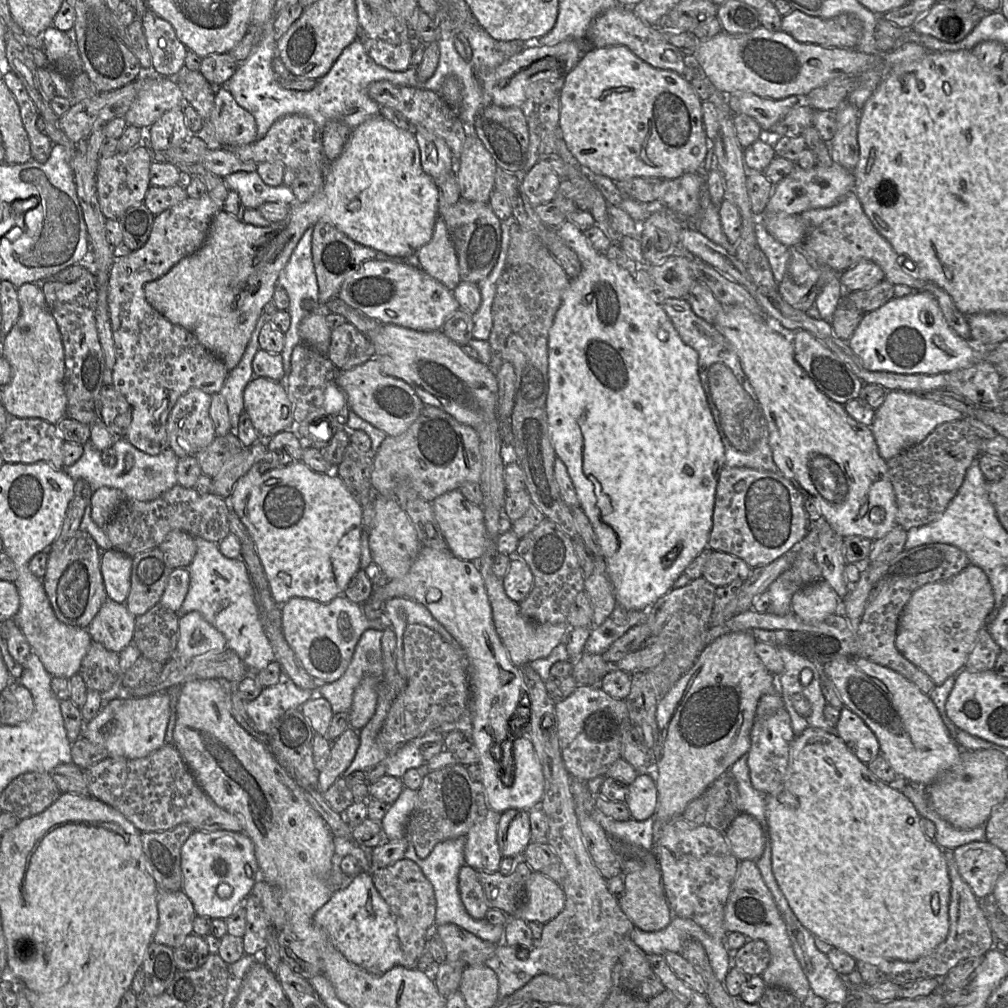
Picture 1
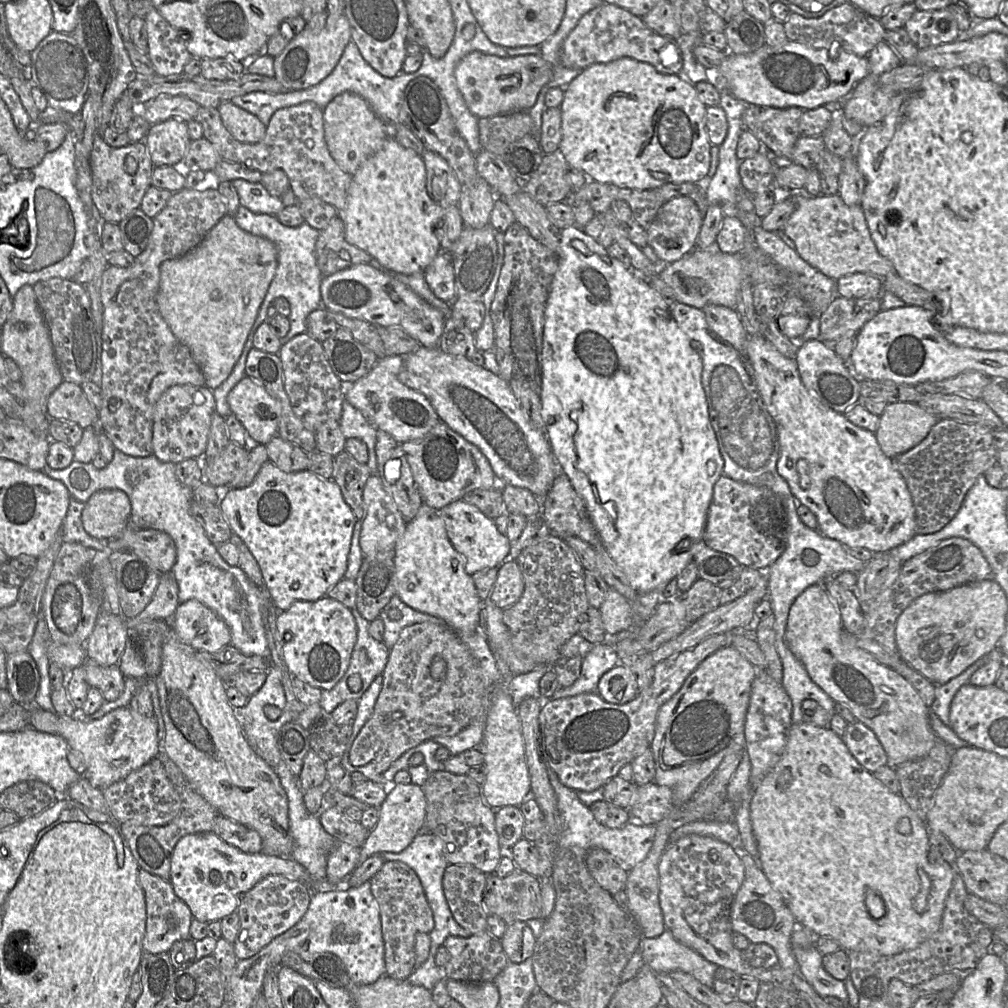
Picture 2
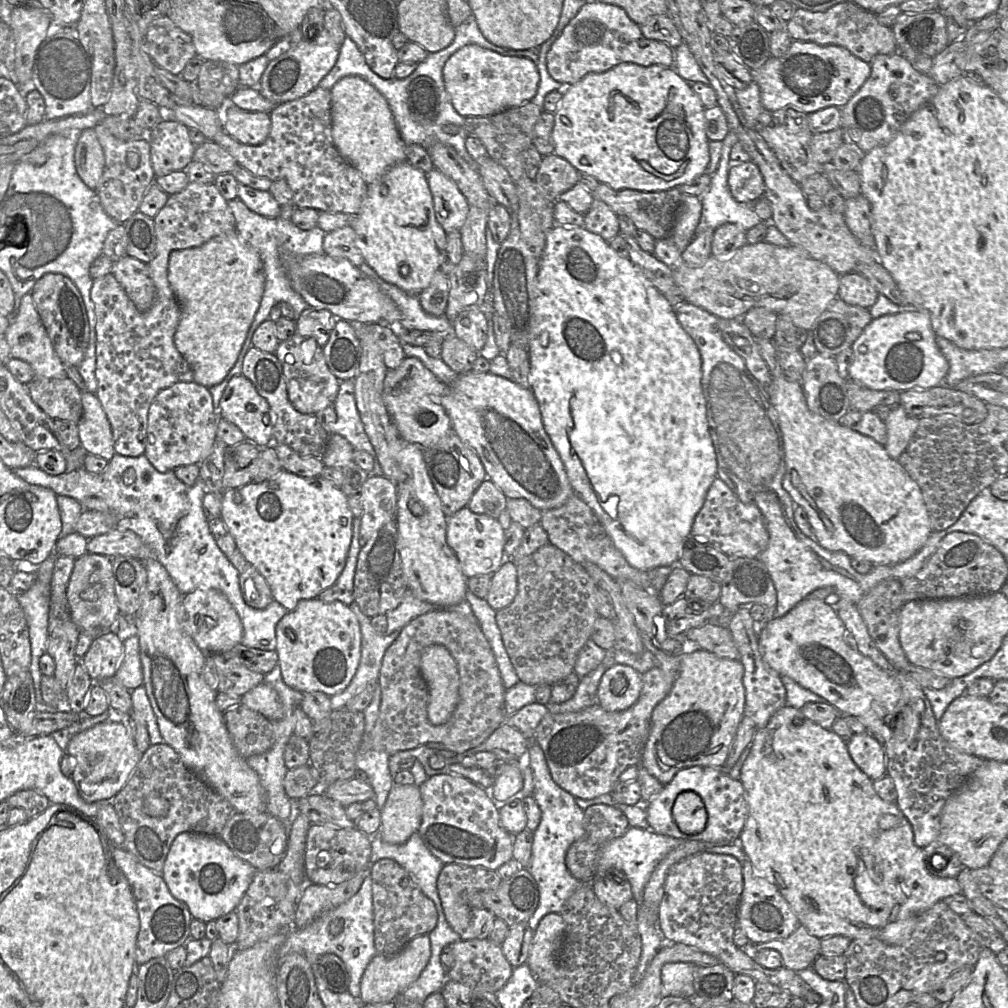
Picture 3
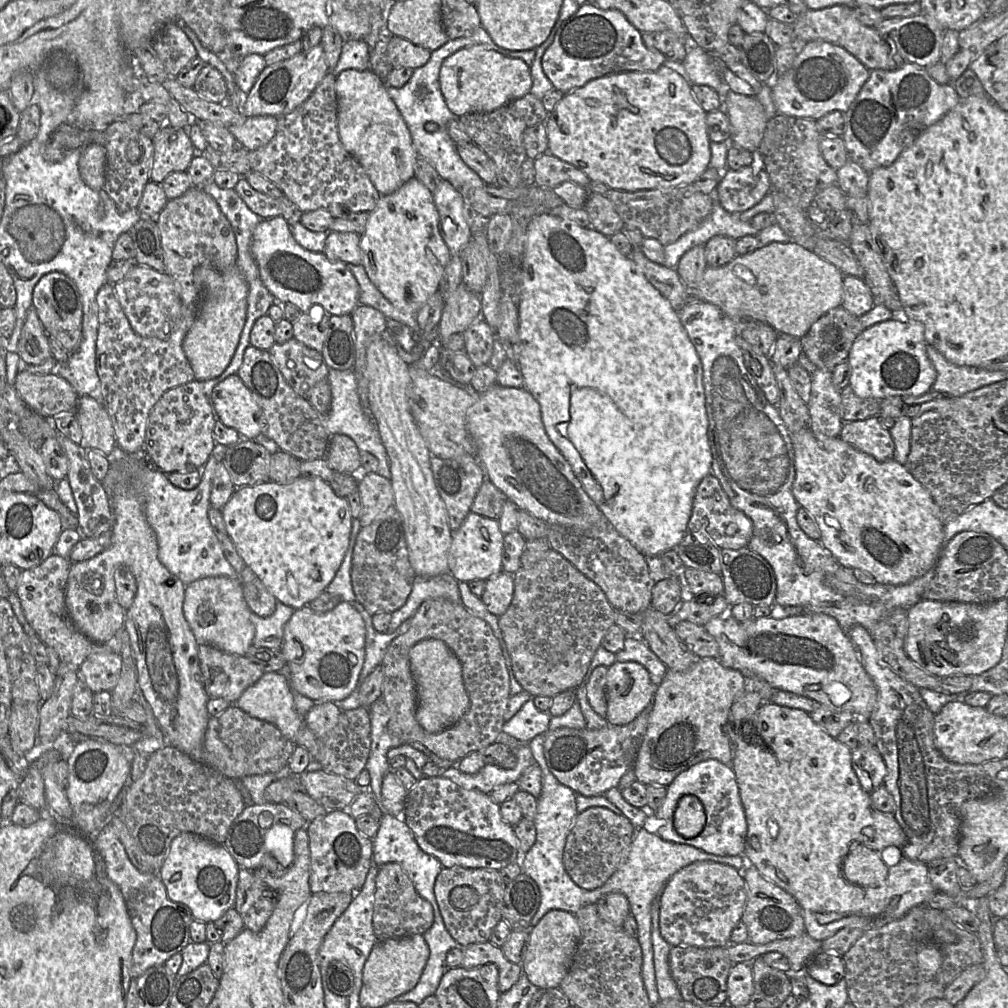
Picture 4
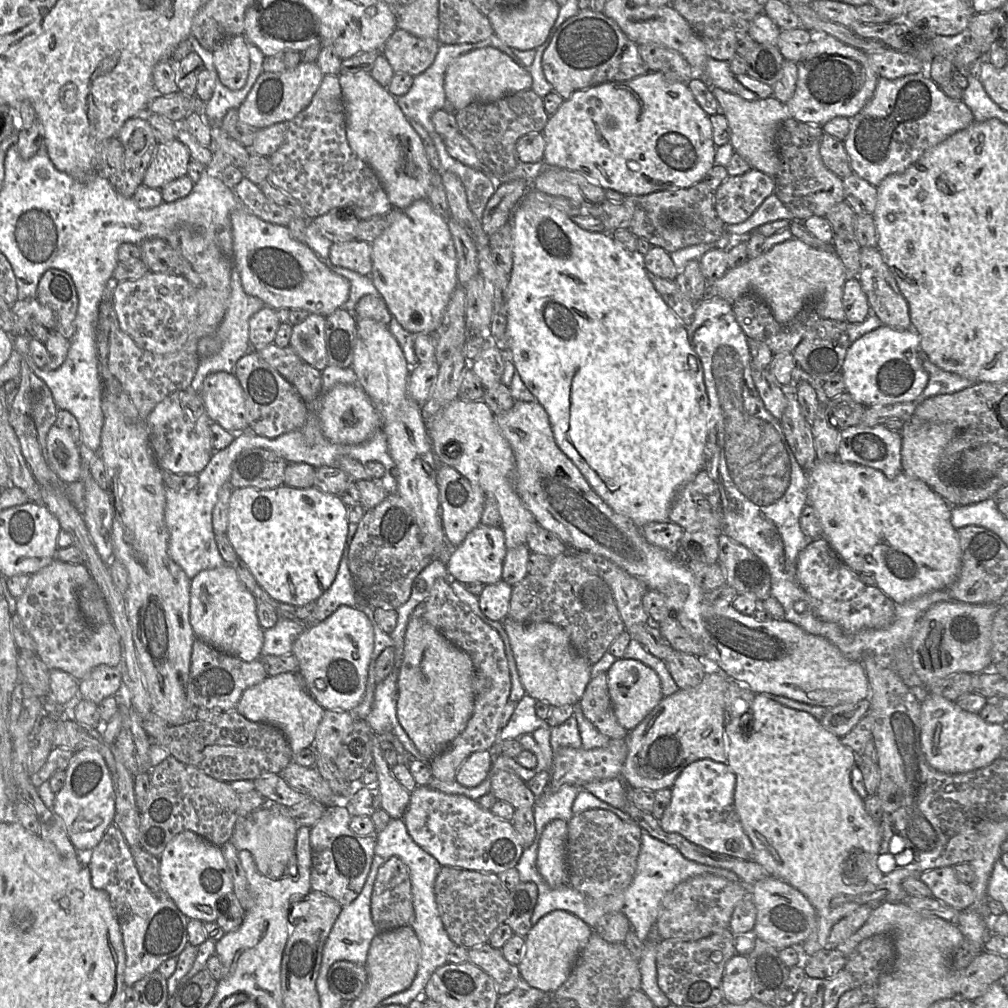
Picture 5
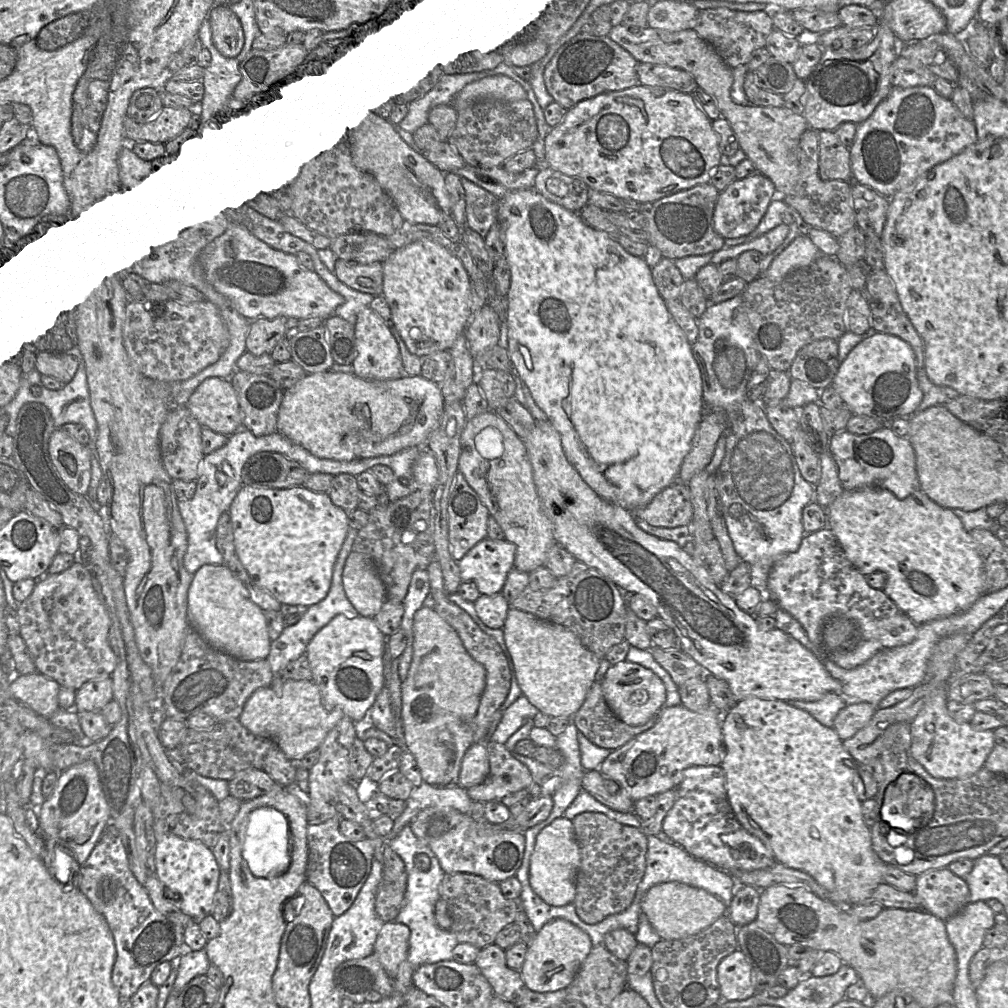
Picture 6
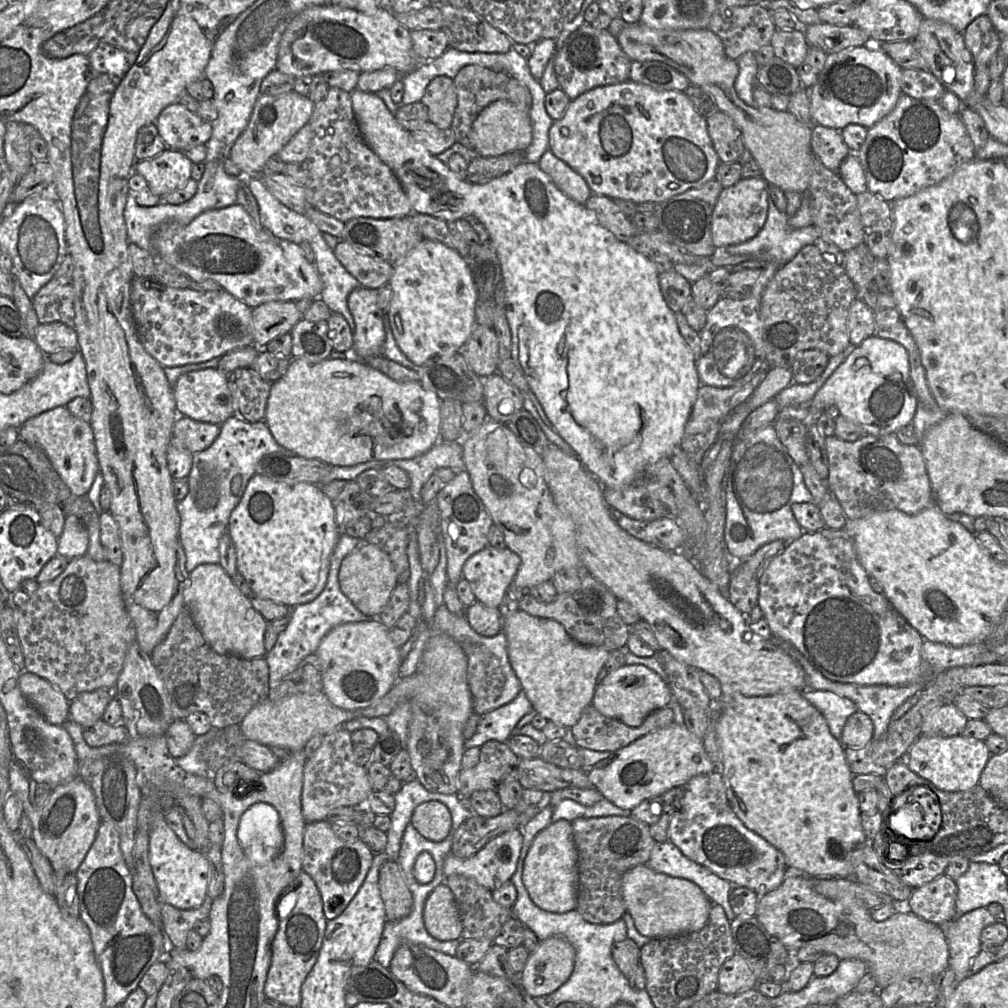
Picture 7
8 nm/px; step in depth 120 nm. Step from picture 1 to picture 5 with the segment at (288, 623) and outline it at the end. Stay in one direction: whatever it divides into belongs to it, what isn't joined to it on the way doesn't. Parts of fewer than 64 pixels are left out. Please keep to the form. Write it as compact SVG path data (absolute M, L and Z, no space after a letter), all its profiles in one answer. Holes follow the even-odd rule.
M343 605L324 621L309 625L293 643L292 654L298 659L298 674L312 697L325 710L350 712L360 704L365 693L373 649L374 628L368 616L358 607Z

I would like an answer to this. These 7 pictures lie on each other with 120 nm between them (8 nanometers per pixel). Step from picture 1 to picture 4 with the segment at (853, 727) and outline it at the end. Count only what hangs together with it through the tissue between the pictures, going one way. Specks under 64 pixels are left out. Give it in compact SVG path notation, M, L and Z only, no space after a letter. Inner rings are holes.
M858 745L852 752L852 767L861 787L869 794L883 785L887 768L876 746Z

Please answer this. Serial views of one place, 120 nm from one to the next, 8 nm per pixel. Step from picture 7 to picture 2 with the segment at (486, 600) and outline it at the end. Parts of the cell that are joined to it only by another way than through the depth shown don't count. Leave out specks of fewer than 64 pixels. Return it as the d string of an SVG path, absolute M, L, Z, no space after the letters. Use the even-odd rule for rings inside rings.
M463 499L454 501L439 510L448 538L453 547L466 561L465 570L469 575L474 575L485 568L500 567L507 559L511 542L506 534L502 534L495 521L487 517L476 506L468 504Z

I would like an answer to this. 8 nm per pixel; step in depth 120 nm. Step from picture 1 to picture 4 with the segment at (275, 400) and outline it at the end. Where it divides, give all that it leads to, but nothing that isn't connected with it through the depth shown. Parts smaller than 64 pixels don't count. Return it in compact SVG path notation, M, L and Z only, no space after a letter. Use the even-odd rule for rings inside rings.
M237 374L231 375L218 383L213 389L210 401L216 418L226 427L235 429L242 438L255 440L262 435L259 425L261 410L255 402L251 391Z

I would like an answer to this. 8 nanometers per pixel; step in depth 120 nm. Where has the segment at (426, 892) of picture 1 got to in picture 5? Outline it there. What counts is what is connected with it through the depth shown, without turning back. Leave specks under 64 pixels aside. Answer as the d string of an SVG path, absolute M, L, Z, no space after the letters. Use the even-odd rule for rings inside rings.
M392 856L379 868L371 899L372 921L378 931L410 926L415 918L409 869Z

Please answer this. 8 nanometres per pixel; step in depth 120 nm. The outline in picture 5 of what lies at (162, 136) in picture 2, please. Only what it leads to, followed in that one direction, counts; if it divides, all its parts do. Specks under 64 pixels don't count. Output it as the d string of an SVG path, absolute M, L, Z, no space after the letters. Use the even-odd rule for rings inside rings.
M179 139L159 143L142 185L161 190L173 180L187 175L191 160L188 147Z

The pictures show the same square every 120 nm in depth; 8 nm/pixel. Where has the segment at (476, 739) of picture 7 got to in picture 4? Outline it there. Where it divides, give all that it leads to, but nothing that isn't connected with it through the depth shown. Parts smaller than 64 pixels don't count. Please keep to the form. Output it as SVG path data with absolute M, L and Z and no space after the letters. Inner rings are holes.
M530 699L509 721L504 723L502 731L521 743L530 743L537 735L545 735L549 730L551 718L549 712L538 710L534 700Z

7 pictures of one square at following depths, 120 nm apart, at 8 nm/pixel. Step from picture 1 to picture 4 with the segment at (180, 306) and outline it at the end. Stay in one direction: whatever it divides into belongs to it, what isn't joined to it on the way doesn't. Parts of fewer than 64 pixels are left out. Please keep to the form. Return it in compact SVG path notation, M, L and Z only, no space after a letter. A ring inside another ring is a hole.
M412 177L392 194L382 195L369 214L365 232L360 236L362 265L372 283L395 307L417 313L439 290L445 267L451 257L439 230L439 214L433 193L416 177ZM211 266L195 269L195 283L201 291L198 315L183 340L183 350L199 382L215 379L230 364L247 317L247 281L234 266L219 272Z

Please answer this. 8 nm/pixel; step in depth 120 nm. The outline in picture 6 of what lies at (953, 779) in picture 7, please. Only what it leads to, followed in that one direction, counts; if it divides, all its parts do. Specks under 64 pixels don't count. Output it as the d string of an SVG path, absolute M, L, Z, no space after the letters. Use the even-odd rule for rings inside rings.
M946 686L930 687L930 698L910 723L911 754L932 777L959 779L971 776L984 767L996 744L993 730L976 730L970 722L956 722L947 710L947 700Z

